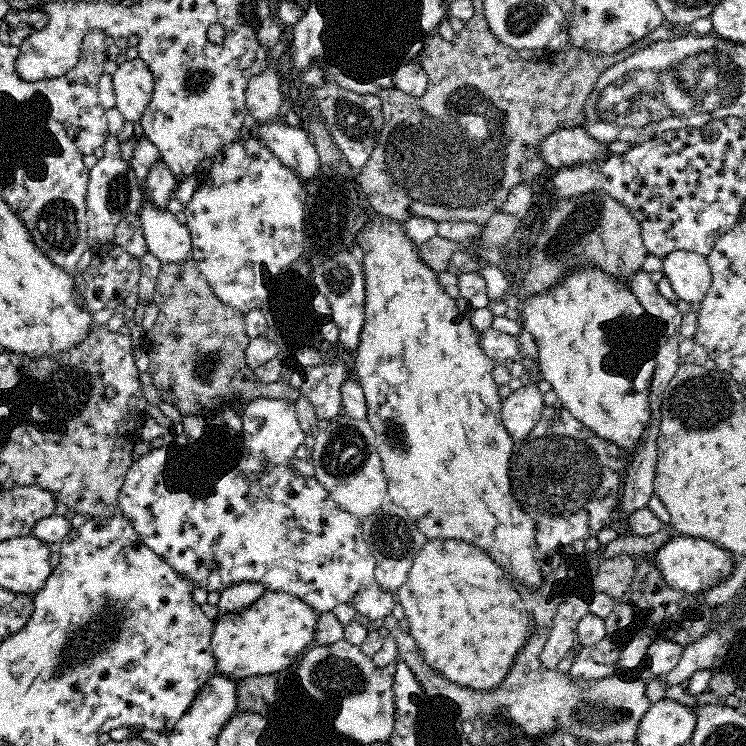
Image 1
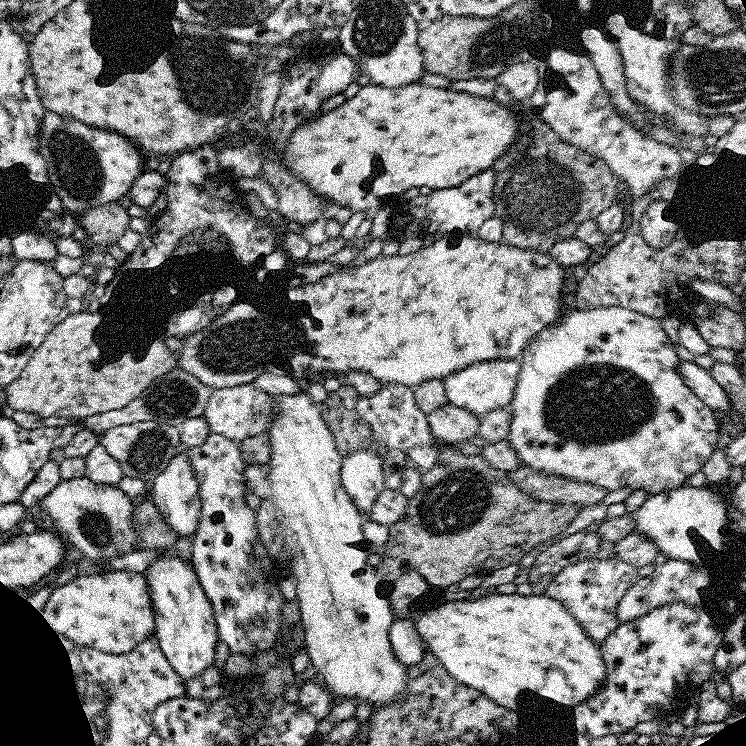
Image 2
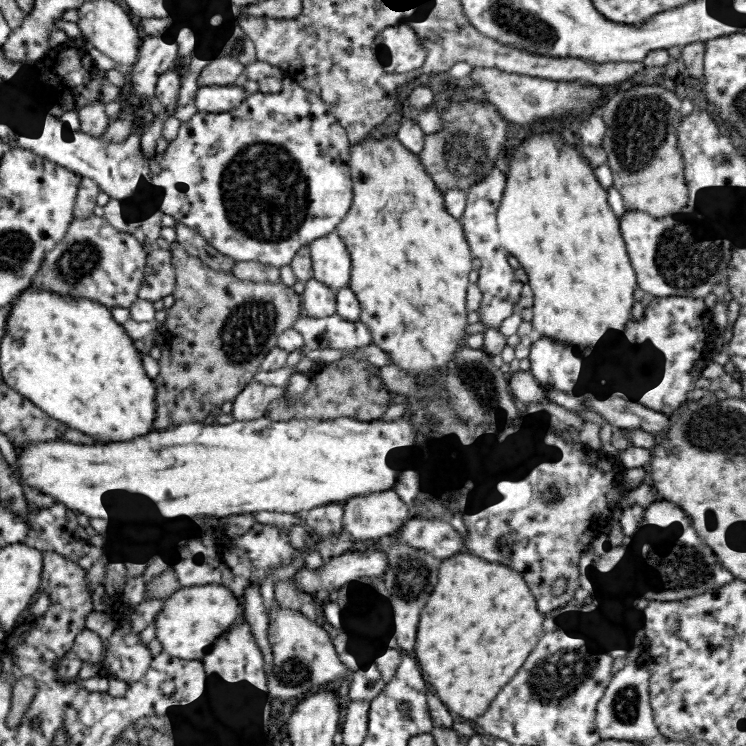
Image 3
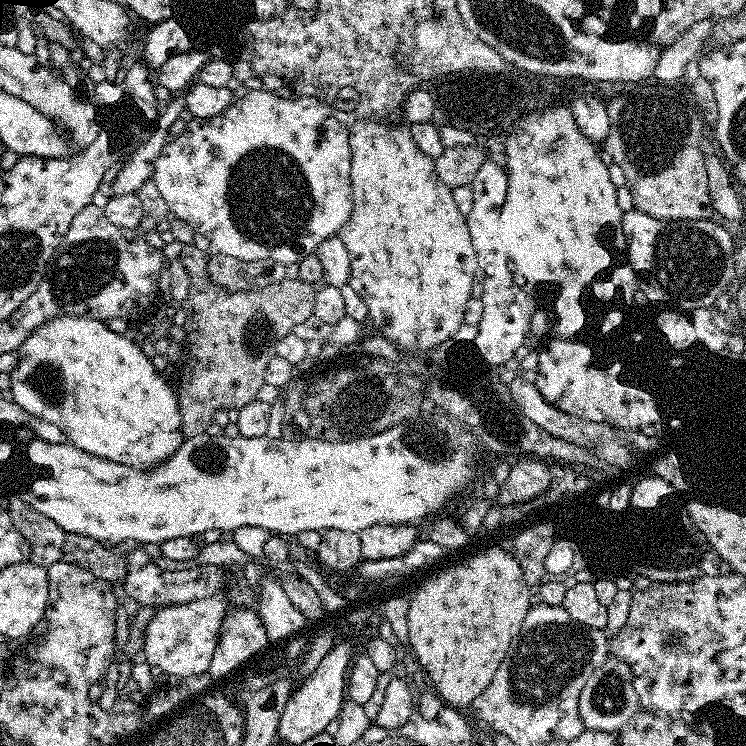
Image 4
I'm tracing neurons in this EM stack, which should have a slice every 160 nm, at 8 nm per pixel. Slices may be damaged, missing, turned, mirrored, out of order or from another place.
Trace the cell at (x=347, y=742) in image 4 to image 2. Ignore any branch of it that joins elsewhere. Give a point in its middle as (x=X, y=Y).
(x=47, y=480)

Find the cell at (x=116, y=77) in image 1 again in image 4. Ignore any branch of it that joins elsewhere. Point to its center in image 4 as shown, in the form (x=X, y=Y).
(x=105, y=23)

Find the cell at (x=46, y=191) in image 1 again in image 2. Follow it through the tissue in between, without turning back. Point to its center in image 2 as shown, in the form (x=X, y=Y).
(x=668, y=582)

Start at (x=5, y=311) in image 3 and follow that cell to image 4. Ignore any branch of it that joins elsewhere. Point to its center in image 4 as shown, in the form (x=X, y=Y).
(x=99, y=270)

